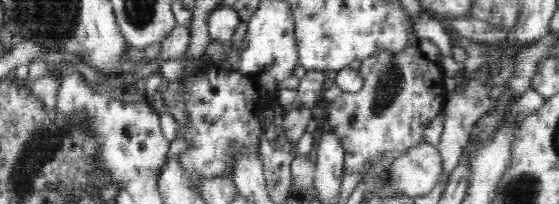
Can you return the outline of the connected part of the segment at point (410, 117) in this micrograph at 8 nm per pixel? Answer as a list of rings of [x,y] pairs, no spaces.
[[[418,38],[408,40],[406,51],[399,54],[390,54],[388,51],[380,51],[362,61],[360,73],[363,77],[363,88],[356,93],[346,93],[334,99],[329,108],[329,122],[332,132],[338,135],[338,140],[342,141],[342,148],[345,154],[345,168],[348,172],[362,172],[366,170],[368,162],[382,158],[380,166],[374,170],[368,170],[368,174],[376,174],[384,184],[388,184],[388,168],[393,164],[392,160],[396,156],[401,156],[402,152],[420,145],[424,142],[422,132],[443,111],[444,102],[447,98],[445,88],[445,76],[443,70],[438,72],[438,63],[422,58],[420,54],[420,40]]]

